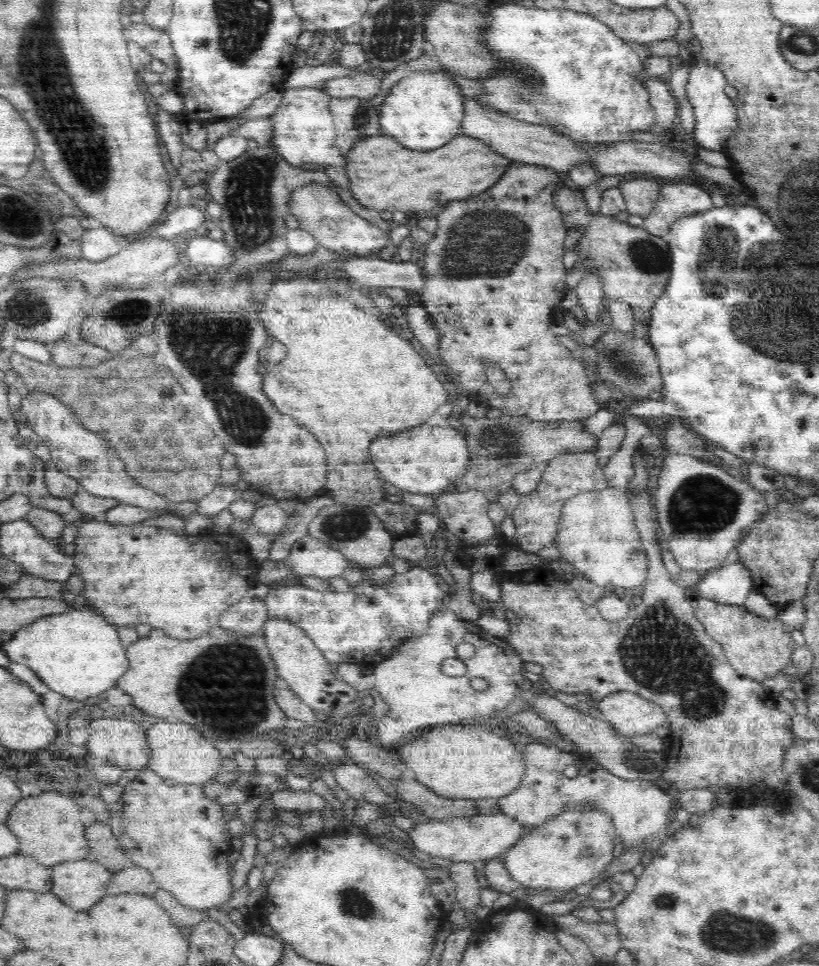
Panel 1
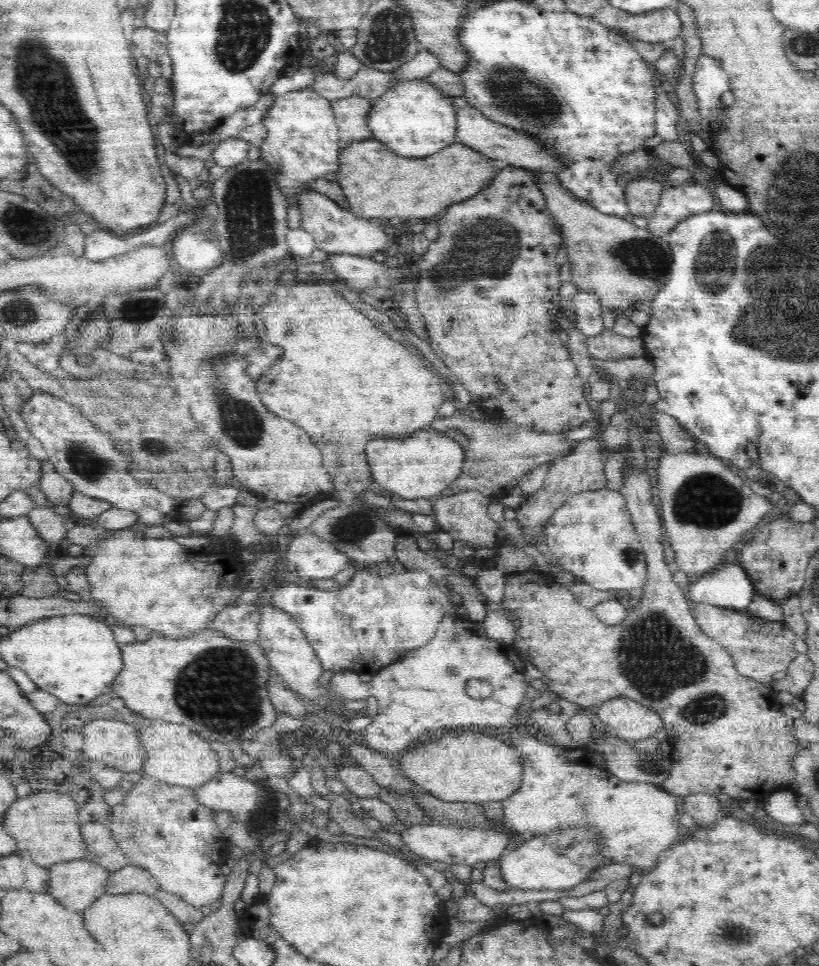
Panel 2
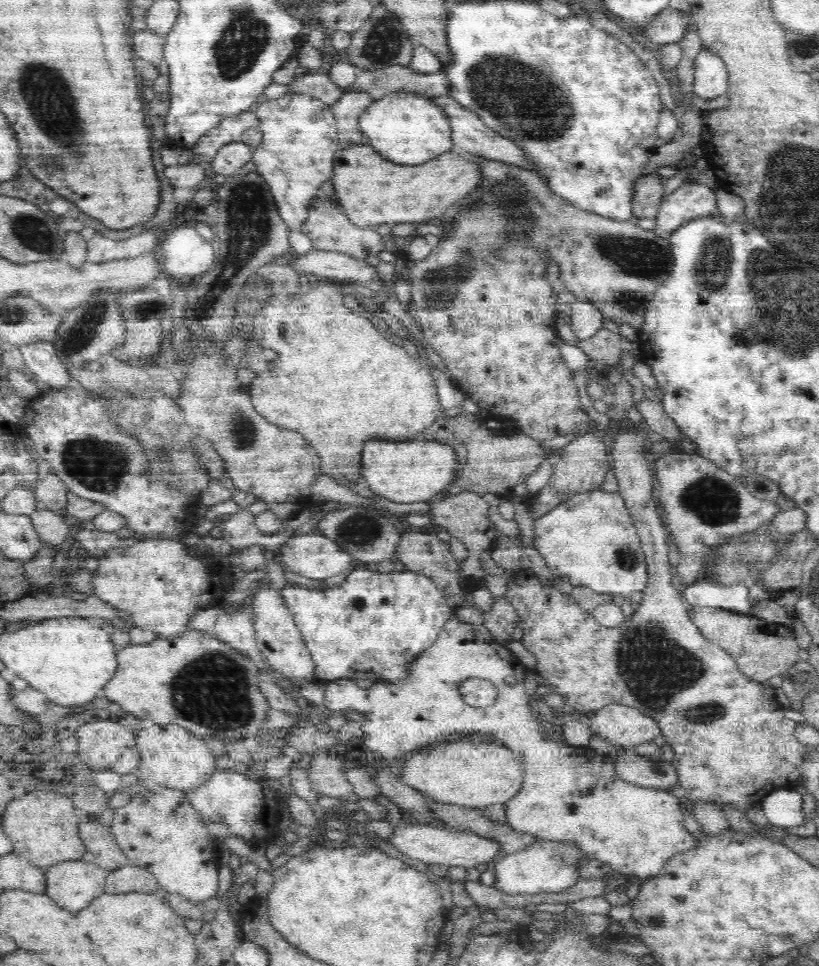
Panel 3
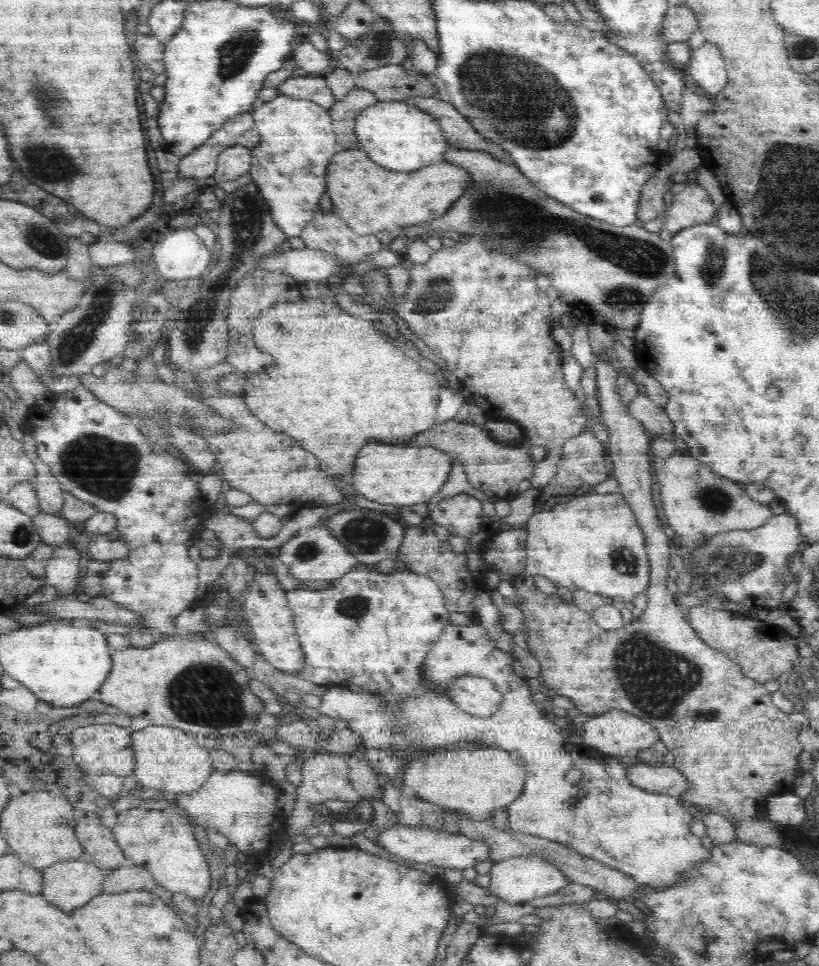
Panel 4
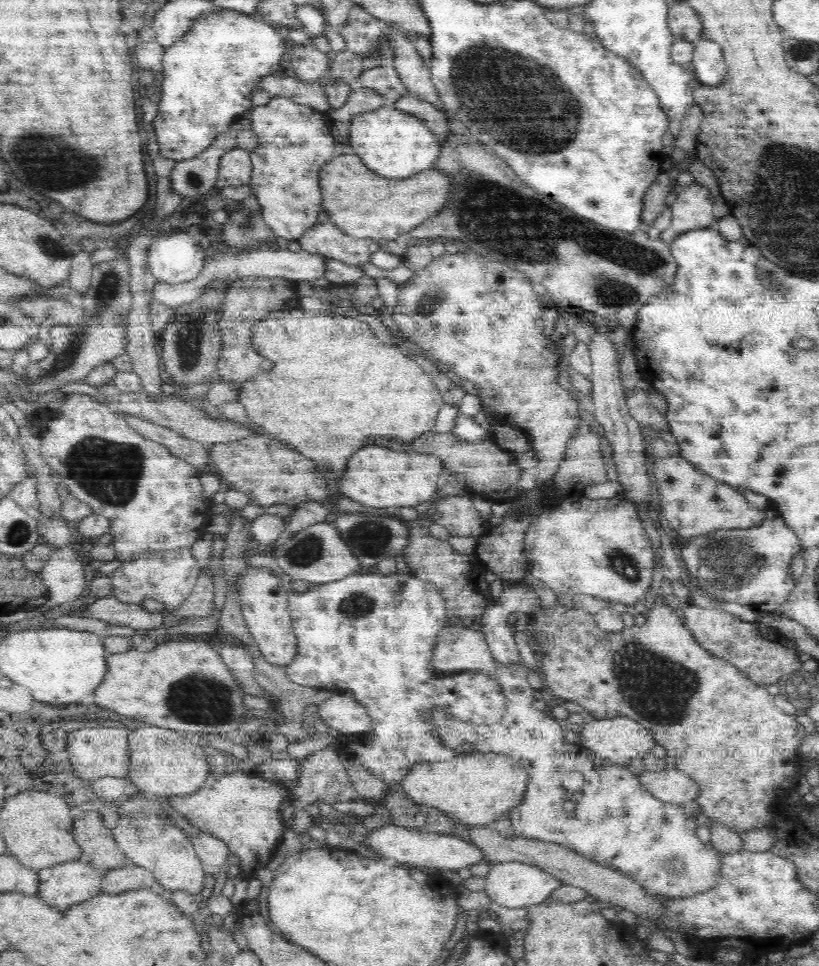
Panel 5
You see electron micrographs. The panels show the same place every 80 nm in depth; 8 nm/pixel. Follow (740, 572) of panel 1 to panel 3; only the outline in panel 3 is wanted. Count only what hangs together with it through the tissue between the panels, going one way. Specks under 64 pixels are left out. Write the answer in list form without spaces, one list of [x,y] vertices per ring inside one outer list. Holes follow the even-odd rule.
[[[697,582],[682,589],[682,597],[691,608],[706,606],[750,614],[752,594],[745,584],[725,586],[717,582]]]

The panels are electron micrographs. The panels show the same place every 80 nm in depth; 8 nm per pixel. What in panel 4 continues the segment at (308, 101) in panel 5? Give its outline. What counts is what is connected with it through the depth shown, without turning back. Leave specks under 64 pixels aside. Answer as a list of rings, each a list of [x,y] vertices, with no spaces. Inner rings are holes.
[[[296,73],[275,87],[281,94],[290,98],[310,100],[322,108],[329,109],[334,103],[331,88],[327,85],[324,75],[304,75]]]

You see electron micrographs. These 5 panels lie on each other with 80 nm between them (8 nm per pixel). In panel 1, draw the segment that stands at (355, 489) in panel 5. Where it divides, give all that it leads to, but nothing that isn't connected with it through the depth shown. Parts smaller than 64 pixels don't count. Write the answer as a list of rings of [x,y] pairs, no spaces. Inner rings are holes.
[[[426,422],[408,428],[408,430],[400,430],[400,432],[394,433],[394,436],[376,438],[370,444],[370,461],[376,464],[375,469],[379,472],[381,478],[401,492],[436,495],[450,486],[456,479],[459,479],[466,472],[470,462],[464,433],[458,432],[444,422],[441,422],[438,426]]]

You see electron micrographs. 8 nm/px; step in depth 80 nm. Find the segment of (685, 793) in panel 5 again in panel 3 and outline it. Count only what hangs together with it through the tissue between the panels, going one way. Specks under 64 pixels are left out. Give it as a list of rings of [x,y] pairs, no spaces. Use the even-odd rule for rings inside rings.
[[[622,749],[617,756],[615,768],[617,776],[629,784],[636,784],[644,788],[659,788],[670,791],[678,784],[678,776],[670,762],[654,761],[642,757],[632,749]]]

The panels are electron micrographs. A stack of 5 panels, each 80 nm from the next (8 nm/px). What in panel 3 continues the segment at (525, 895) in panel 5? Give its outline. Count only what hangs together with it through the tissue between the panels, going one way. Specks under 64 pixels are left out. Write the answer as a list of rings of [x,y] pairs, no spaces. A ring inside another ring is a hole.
[[[540,839],[540,842],[534,842],[524,850],[498,858],[496,869],[493,871],[496,874],[496,882],[493,883],[493,887],[512,896],[538,894],[538,892],[560,892],[580,880],[579,864],[588,857],[588,854],[583,854],[571,842]]]

